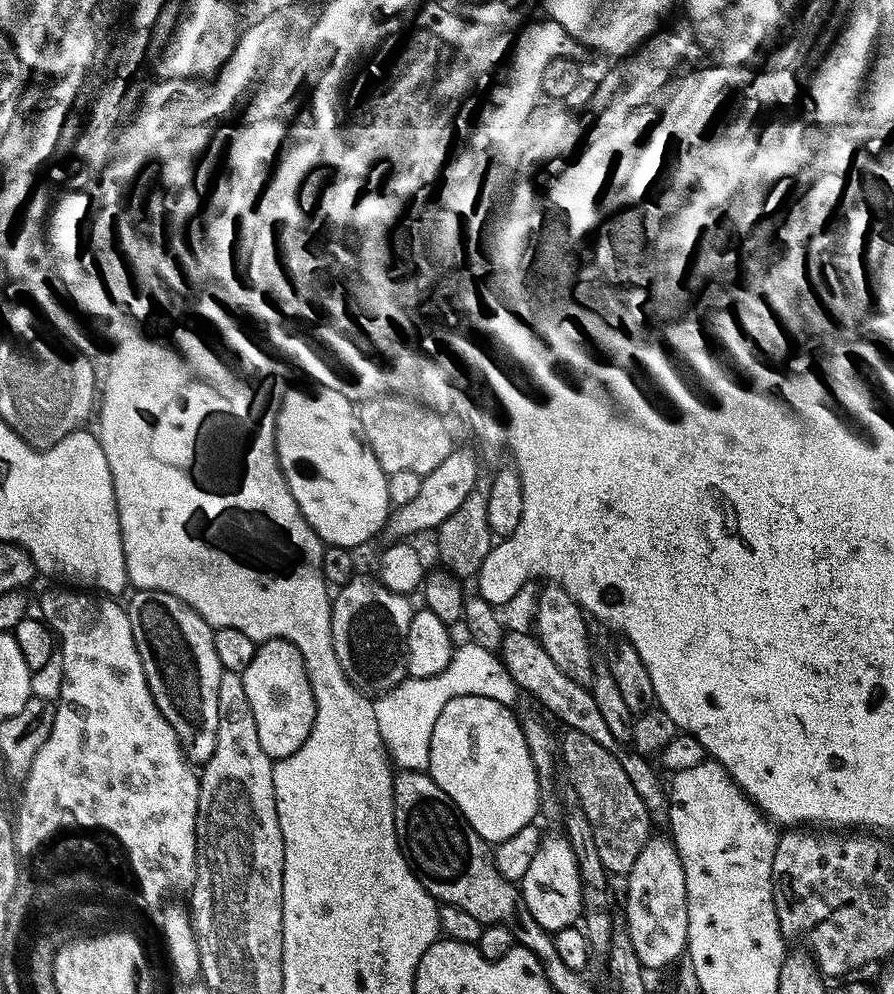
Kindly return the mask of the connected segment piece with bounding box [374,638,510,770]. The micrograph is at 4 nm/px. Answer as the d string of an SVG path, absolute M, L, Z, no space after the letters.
M469 638L462 639L461 644L453 643L438 670L425 676L406 676L390 682L385 688L375 693L374 703L376 706L376 722L388 745L389 753L405 769L431 769L430 746L434 742L434 726L438 722L438 714L446 710L446 702L450 702L456 696L466 694L478 694L482 698L494 698L501 702L507 701L508 686L510 680L502 667L501 661L493 654L493 651Z

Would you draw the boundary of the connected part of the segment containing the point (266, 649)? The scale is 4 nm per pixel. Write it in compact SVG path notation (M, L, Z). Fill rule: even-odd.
M268 637L253 643L250 662L240 675L242 690L250 698L250 710L254 710L254 726L258 726L258 743L274 762L292 758L313 737L319 720L319 681L311 668L306 651L291 637Z

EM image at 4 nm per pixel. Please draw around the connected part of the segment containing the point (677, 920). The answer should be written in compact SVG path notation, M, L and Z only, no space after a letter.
M654 836L637 864L625 877L626 894L622 913L641 967L646 970L675 963L689 945L689 910L686 907L685 871L680 851L668 837Z

